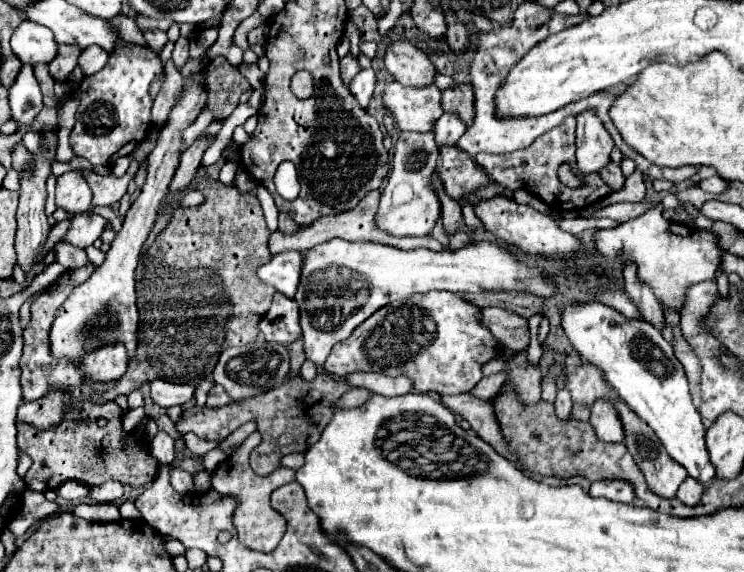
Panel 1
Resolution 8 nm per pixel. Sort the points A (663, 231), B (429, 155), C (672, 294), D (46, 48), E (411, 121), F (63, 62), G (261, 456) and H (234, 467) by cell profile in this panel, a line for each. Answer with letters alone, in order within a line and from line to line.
A C
B
D
E
F
G
H

